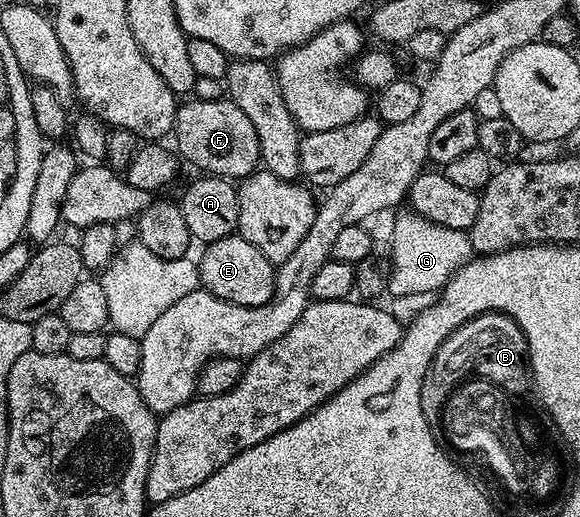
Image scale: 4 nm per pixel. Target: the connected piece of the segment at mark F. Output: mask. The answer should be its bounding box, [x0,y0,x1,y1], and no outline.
[171,99,261,182]

